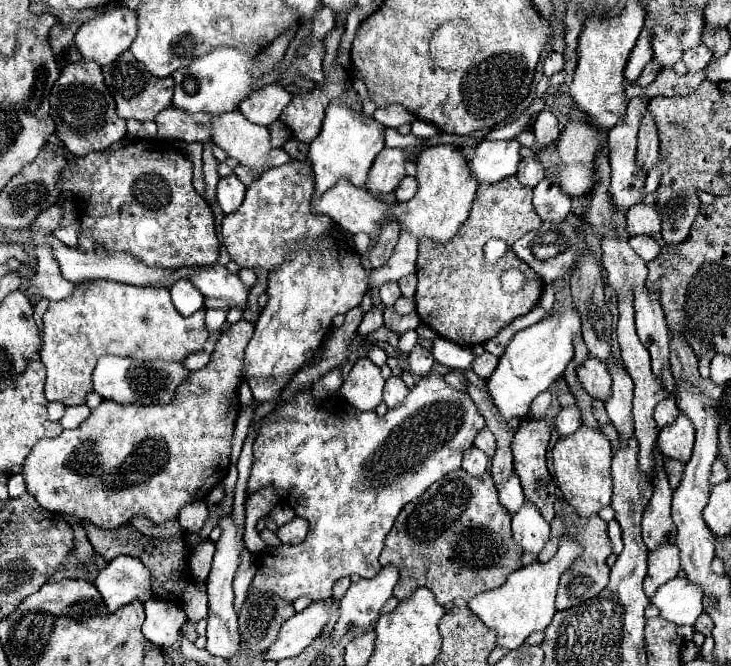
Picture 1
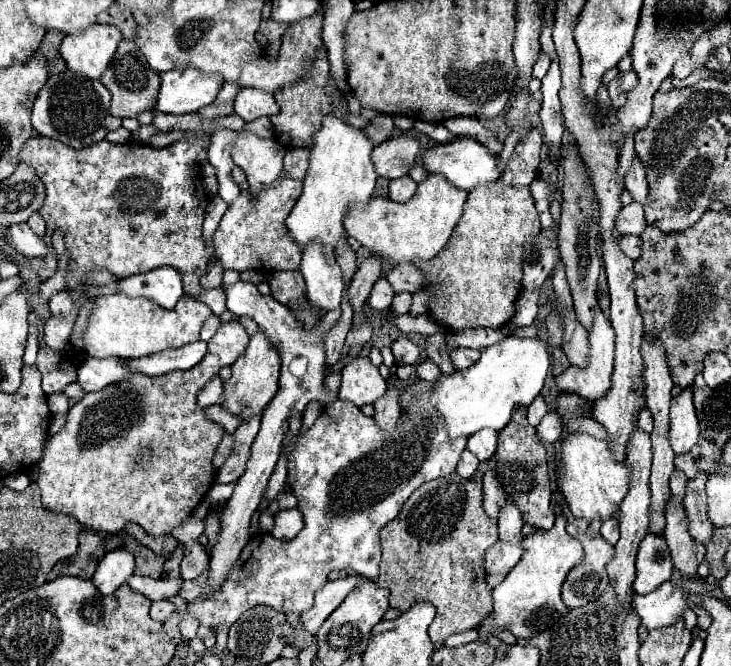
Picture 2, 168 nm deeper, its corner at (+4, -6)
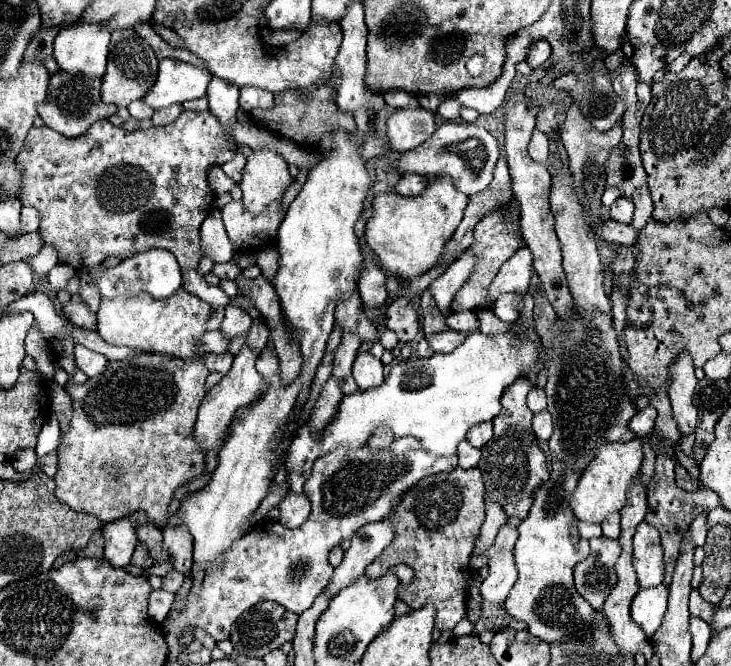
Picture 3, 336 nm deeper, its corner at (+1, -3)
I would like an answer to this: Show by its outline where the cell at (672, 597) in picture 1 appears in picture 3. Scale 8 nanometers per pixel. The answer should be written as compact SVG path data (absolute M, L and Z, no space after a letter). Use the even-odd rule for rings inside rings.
M658 585L652 589L640 589L632 601L632 619L642 627L646 637L652 637L660 627L668 603L668 587Z

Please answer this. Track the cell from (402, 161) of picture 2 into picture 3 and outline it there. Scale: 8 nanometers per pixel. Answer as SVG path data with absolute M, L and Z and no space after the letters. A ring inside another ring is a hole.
M422 107L418 109L398 109L388 119L388 145L396 153L406 153L416 149L436 131L434 113Z

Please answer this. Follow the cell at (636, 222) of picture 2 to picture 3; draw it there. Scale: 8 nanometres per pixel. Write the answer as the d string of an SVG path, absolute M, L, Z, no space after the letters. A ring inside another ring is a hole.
M620 197L610 207L610 219L618 221L618 223L632 223L632 213L634 213L634 203L626 197Z

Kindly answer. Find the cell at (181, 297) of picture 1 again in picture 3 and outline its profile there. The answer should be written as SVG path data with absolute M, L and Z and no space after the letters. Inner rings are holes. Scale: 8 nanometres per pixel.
M146 251L146 253L134 255L132 259L122 261L114 269L108 269L108 271L104 271L102 267L98 269L98 289L100 289L100 295L108 299L114 299L118 295L132 297L132 295L138 295L140 291L150 293L154 299L168 299L180 289L180 285L182 285L180 267L176 263L176 257L170 251Z

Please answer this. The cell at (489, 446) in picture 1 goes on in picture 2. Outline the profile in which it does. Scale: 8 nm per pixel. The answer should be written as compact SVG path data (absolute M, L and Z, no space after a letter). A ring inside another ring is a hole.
M479 430L477 434L469 436L467 448L469 448L479 460L491 458L493 452L495 452L495 448L497 448L497 432L495 432L495 430Z

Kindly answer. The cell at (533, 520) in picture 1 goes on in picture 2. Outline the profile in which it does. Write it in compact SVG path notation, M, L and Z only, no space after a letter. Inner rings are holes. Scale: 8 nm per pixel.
M521 540L515 542L495 542L485 552L485 570L487 572L509 572L523 556Z

